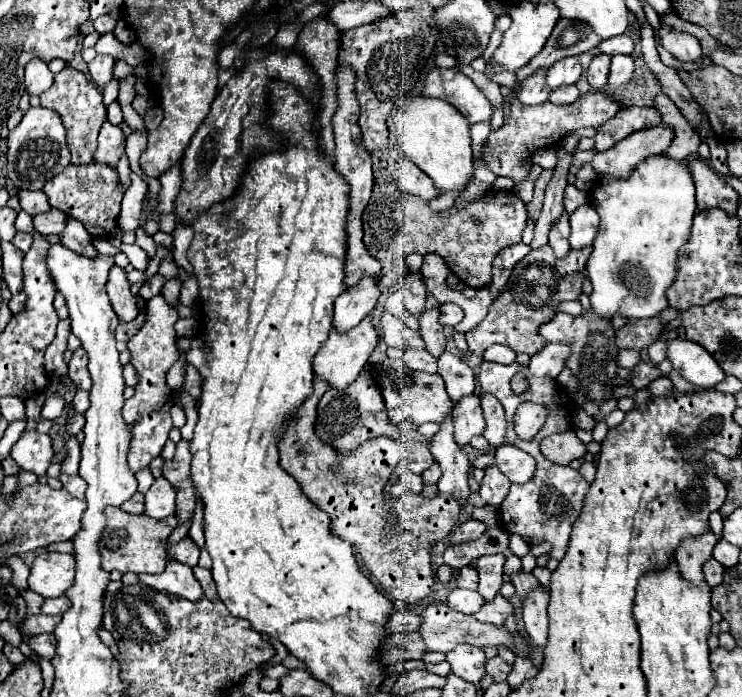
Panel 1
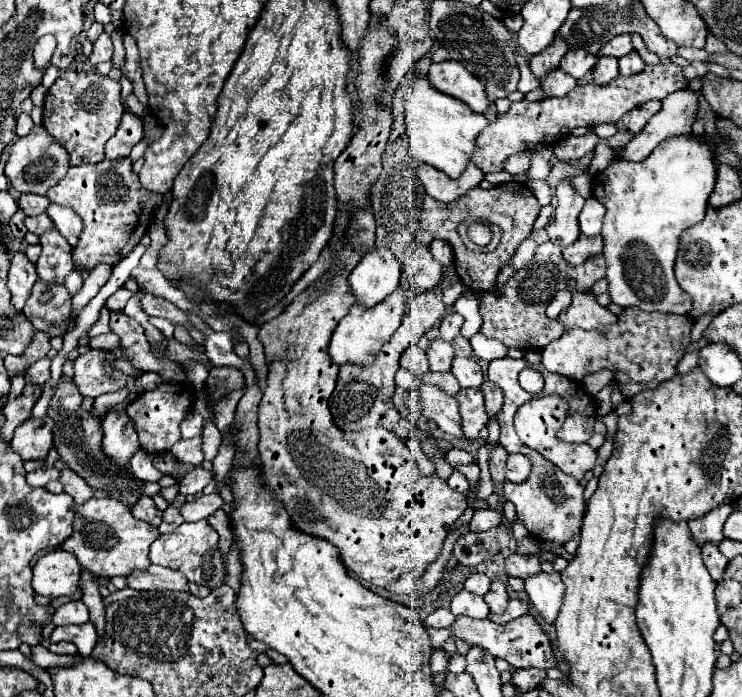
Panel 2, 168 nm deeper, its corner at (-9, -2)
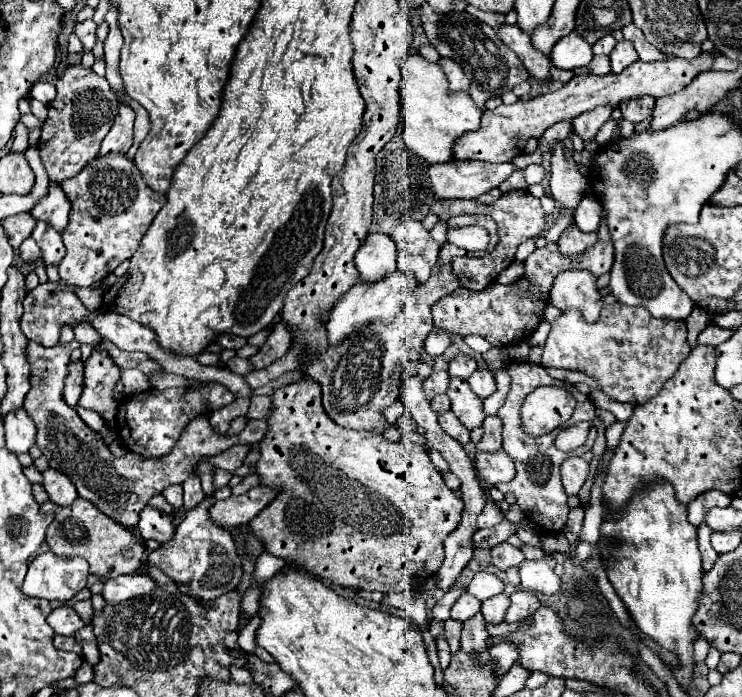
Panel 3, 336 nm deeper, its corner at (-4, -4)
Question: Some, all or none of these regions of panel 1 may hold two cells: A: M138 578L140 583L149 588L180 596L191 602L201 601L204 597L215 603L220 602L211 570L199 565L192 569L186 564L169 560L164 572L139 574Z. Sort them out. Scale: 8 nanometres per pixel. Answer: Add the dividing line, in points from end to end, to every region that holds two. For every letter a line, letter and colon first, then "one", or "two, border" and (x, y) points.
A: two, border (193, 569), (193, 574), (199, 582), (204, 596)

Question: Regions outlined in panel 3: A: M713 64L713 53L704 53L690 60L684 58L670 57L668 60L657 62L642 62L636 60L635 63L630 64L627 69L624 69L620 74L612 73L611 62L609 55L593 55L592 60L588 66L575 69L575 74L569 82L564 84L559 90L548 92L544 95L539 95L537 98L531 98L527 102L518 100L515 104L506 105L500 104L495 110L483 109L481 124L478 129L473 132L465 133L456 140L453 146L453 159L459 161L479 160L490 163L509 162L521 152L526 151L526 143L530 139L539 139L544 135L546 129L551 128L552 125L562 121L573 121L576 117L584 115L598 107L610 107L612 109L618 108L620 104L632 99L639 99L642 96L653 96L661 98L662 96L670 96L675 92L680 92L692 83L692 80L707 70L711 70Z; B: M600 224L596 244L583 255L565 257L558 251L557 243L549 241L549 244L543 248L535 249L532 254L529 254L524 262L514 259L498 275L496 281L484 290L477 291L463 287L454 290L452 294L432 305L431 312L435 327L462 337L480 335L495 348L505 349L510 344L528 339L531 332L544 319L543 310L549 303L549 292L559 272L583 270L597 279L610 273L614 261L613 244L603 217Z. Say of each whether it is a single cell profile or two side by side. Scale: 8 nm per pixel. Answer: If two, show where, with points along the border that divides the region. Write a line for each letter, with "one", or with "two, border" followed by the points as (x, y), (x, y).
A: two, border (611, 73), (605, 75), (594, 73), (575, 75)
B: two, border (523, 262), (523, 272), (518, 279), (506, 285), (495, 281)

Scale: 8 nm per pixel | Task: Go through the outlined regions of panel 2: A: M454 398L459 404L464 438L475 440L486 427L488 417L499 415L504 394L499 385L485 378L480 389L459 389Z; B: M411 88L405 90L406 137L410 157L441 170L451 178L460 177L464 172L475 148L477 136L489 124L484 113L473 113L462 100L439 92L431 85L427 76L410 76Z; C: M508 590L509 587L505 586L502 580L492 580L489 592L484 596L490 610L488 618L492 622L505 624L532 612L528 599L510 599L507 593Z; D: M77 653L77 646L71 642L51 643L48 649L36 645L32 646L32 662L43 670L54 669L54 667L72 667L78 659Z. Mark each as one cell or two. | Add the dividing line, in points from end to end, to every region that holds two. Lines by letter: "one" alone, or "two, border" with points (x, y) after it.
A: two, border (480, 388), (483, 402), (488, 416)
B: one
C: two, border (510, 599), (503, 611), (490, 614)
D: two, border (48, 649), (57, 654), (76, 655)

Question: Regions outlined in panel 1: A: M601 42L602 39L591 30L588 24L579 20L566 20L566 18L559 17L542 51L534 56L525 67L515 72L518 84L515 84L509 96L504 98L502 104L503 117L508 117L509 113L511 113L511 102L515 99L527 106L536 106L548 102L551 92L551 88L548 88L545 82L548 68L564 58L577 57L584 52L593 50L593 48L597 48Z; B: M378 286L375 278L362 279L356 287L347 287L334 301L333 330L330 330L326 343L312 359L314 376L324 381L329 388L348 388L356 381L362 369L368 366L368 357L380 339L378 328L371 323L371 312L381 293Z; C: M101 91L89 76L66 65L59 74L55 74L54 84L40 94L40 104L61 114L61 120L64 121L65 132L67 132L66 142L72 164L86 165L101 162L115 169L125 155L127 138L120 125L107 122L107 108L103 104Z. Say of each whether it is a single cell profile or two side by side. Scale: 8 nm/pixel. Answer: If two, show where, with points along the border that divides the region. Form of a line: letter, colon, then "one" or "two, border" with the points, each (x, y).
A: two, border (545, 71), (534, 71), (521, 84), (517, 92), (517, 98)
B: two, border (370, 315), (364, 317), (347, 331), (340, 333), (335, 329), (333, 330)
C: two, border (106, 121), (99, 128), (96, 137), (96, 149), (93, 154), (95, 161)

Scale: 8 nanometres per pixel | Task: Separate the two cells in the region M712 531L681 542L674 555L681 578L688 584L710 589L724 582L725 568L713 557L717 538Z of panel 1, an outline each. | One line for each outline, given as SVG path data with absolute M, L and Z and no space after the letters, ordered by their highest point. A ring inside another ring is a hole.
M712 531L697 538L688 538L681 542L674 555L681 578L688 584L706 587L703 566L713 557L713 550L717 538Z
M714 557L710 558L703 566L704 579L710 589L720 586L724 582L725 568Z

